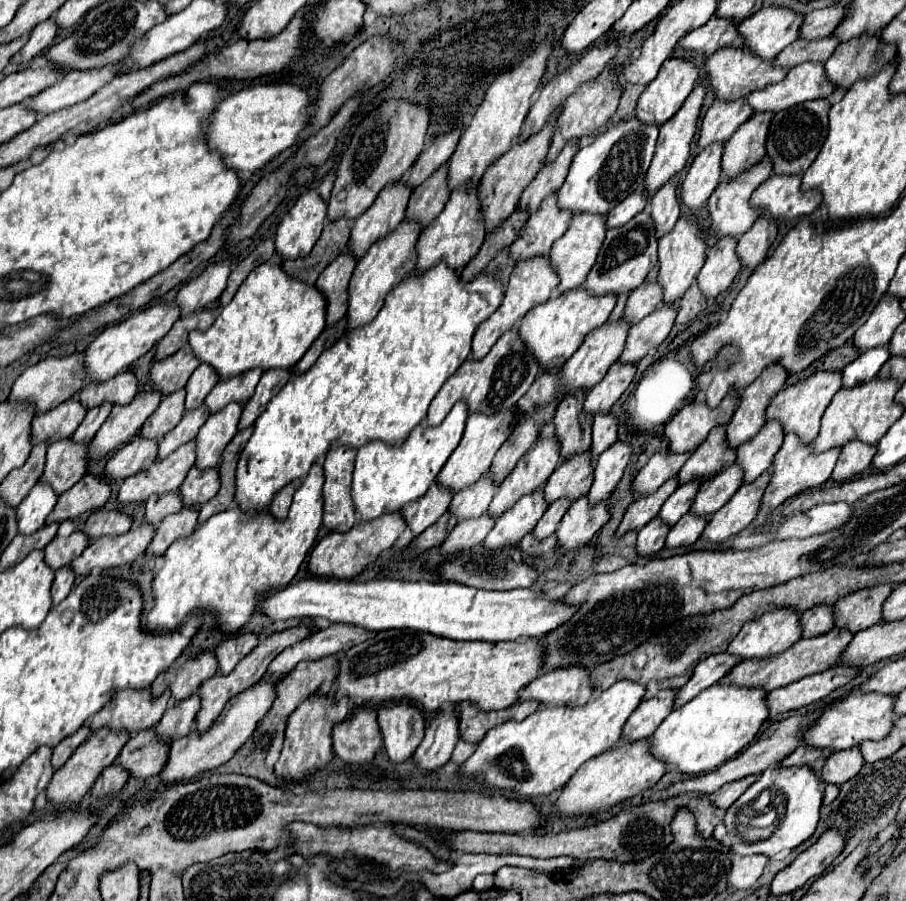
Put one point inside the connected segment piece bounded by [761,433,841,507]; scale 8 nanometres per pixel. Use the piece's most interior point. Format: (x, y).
(797, 467)

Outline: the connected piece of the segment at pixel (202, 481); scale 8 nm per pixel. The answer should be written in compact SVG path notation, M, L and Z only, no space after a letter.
M189 469L183 485L179 487L185 505L203 505L209 501L221 487L219 469Z

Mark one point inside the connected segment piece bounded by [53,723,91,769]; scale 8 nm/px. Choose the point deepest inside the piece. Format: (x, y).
(62, 752)

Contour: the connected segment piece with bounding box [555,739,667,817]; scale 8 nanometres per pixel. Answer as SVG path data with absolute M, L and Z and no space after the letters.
M649 739L617 745L597 755L593 761L587 761L585 765L581 765L581 769L577 769L571 781L563 787L561 797L555 801L555 811L567 817L581 811L595 813L595 811L611 809L615 803L621 803L637 793L651 789L665 775L665 771L667 771L665 763L653 757Z

